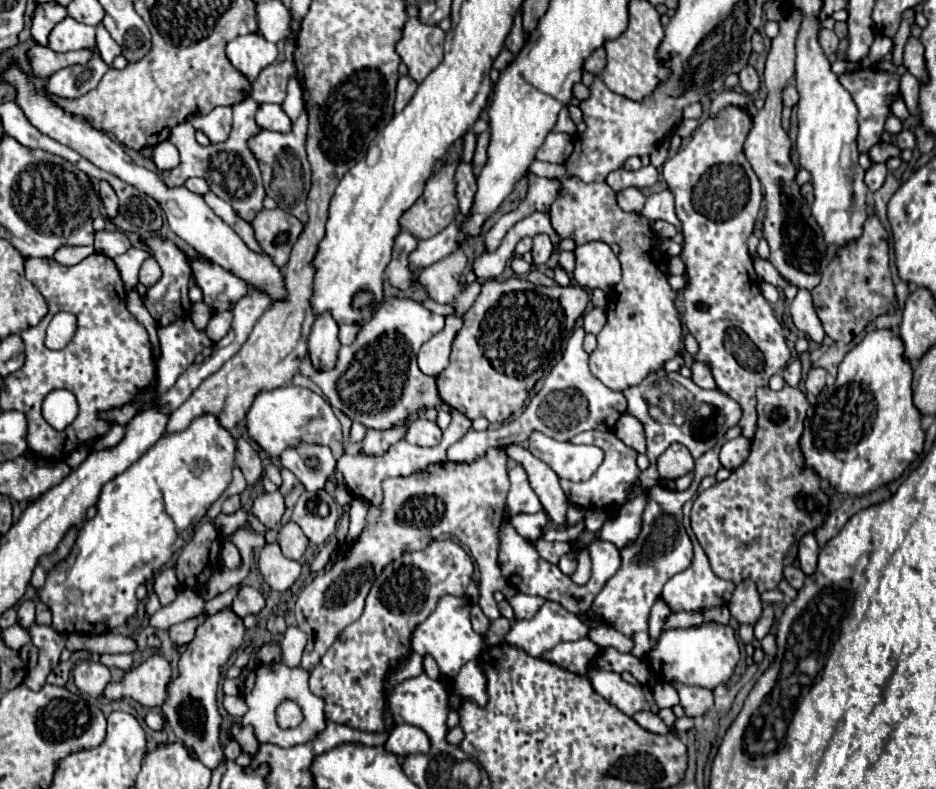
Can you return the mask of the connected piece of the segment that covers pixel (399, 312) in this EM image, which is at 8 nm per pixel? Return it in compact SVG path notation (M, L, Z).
M389 298L373 314L373 318L367 324L363 324L355 342L349 346L341 346L337 366L333 368L333 372L313 372L313 366L309 364L309 356L301 362L299 372L309 376L323 390L329 404L333 408L339 408L353 422L361 422L365 428L371 430L389 430L395 426L403 426L411 414L423 408L439 408L441 404L435 378L421 374L417 366L417 352L421 344L427 342L431 336L435 336L439 330L443 330L443 326L445 326L445 318L429 312L419 302L409 298Z

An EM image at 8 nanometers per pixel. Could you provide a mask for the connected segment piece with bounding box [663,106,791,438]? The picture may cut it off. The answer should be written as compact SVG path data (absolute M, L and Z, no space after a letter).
M727 106L719 112L717 118L707 118L693 132L689 144L663 164L663 178L669 190L675 194L675 214L681 222L681 258L685 262L687 276L685 288L677 290L675 308L687 330L699 342L699 352L693 356L693 360L705 362L711 368L717 388L737 400L737 404L741 406L743 416L739 420L739 428L745 438L753 438L753 428L757 424L755 388L767 386L769 378L783 370L791 358L791 352L783 338L783 328L775 318L769 302L761 296L757 274L753 270L753 260L747 250L747 238L753 232L753 224L763 198L759 178L755 176L751 164L743 154L743 142L749 134L749 128L751 116L747 116L737 106Z

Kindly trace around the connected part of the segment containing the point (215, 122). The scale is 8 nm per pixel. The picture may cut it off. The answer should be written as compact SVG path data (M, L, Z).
M217 106L209 114L193 112L187 118L197 130L203 130L211 142L221 142L229 136L231 128L231 106Z

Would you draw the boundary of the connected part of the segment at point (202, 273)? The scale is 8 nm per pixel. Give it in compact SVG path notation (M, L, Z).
M191 258L191 272L203 292L203 302L215 312L233 310L233 306L249 292L249 284L221 266L205 258Z

